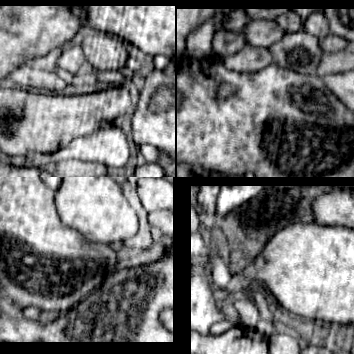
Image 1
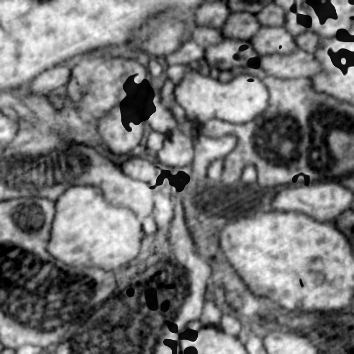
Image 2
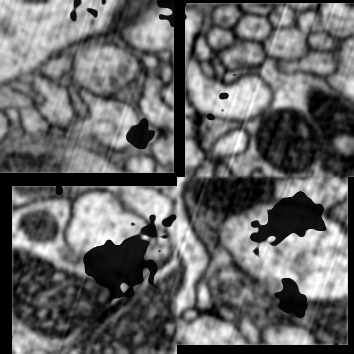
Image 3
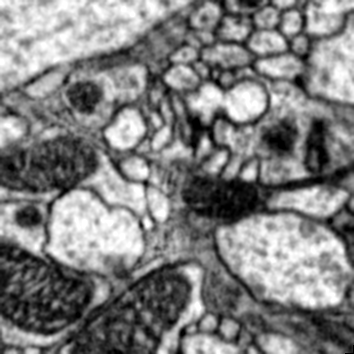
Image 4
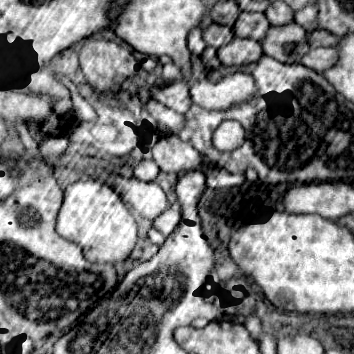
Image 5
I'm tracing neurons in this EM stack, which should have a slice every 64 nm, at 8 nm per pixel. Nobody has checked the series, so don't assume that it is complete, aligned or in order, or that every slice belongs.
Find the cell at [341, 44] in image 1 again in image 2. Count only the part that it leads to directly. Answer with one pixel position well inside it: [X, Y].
[309, 42]

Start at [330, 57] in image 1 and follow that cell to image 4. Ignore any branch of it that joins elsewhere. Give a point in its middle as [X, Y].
[288, 66]

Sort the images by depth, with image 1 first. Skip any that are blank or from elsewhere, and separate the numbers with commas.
1, 5, 3, 2, 4

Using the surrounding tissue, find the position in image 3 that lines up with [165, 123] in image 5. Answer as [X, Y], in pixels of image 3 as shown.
[162, 119]

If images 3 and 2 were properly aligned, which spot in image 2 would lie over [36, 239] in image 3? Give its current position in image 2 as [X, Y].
[24, 231]

